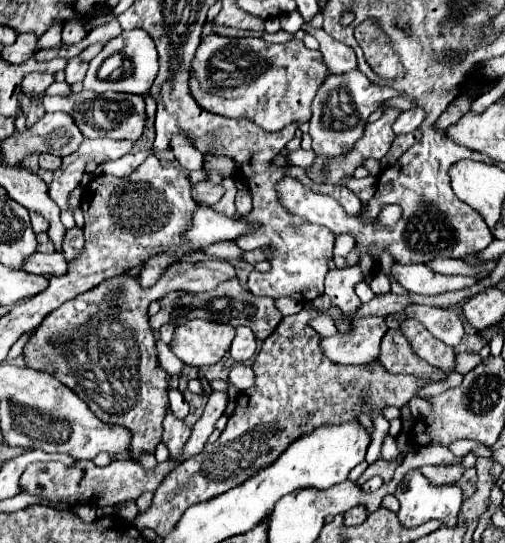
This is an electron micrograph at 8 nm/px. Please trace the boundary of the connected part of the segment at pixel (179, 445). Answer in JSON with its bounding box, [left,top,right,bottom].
[163,411,191,461]

